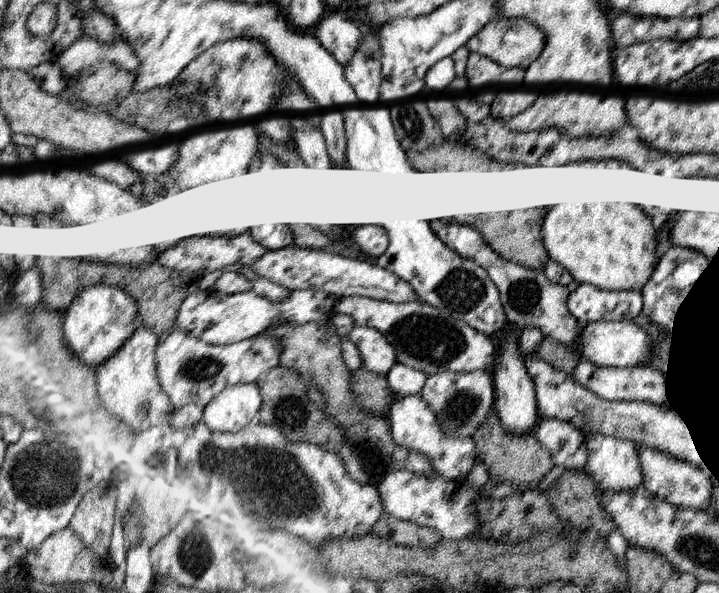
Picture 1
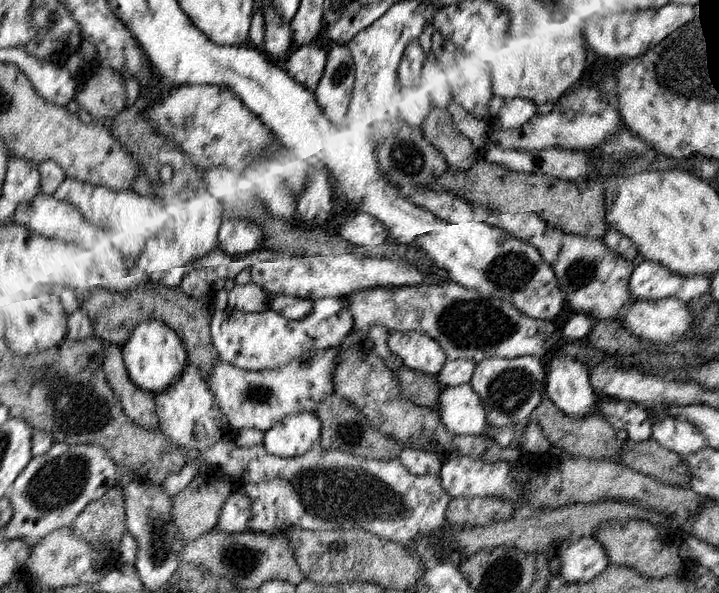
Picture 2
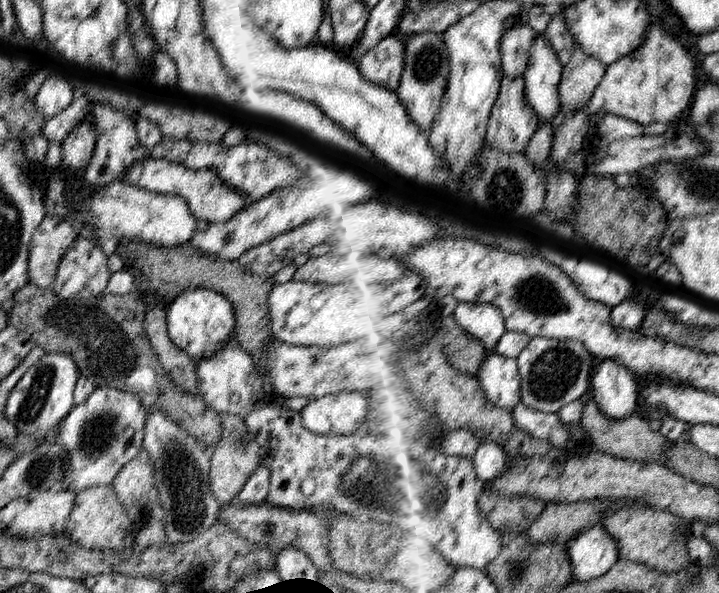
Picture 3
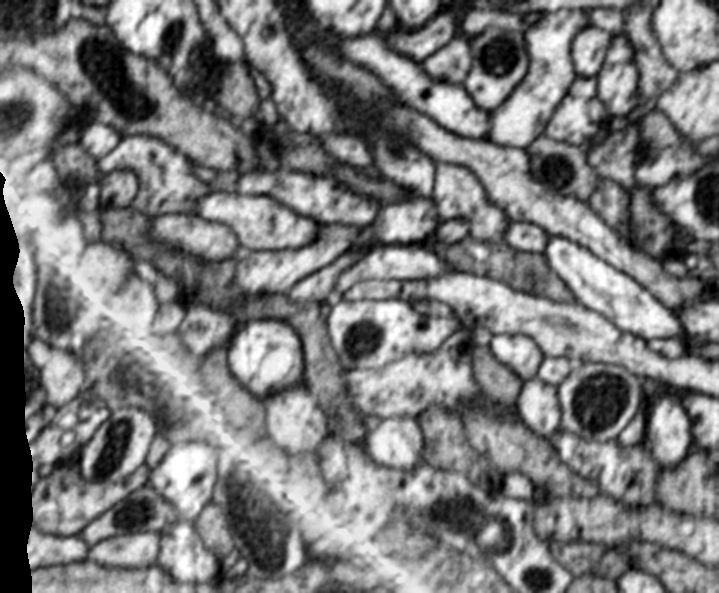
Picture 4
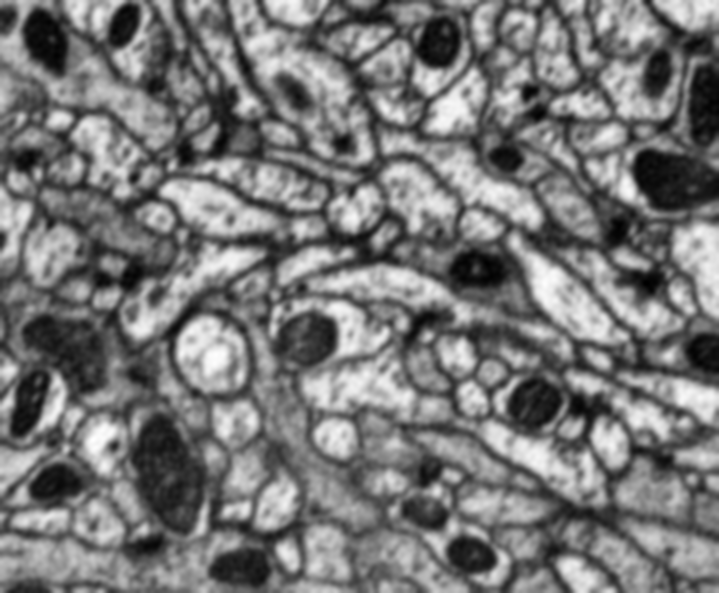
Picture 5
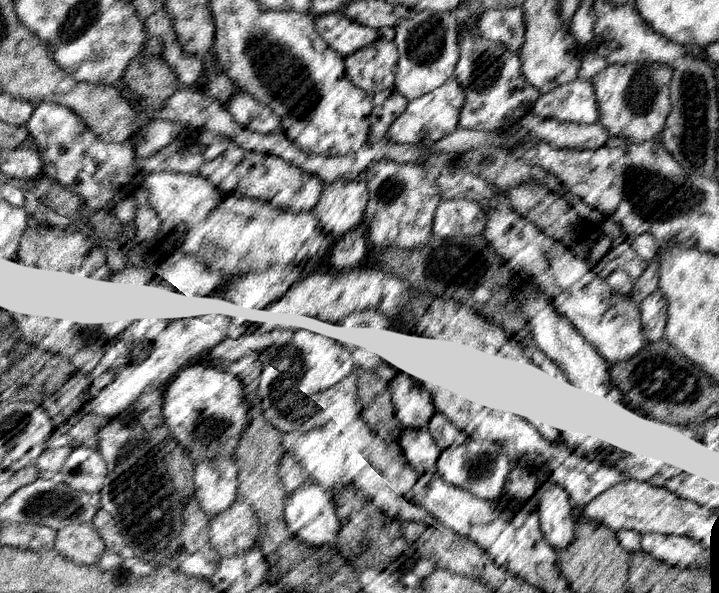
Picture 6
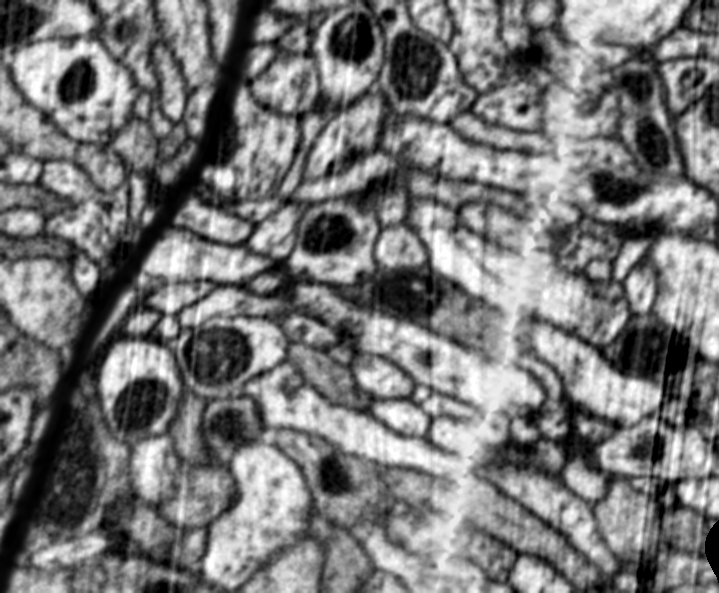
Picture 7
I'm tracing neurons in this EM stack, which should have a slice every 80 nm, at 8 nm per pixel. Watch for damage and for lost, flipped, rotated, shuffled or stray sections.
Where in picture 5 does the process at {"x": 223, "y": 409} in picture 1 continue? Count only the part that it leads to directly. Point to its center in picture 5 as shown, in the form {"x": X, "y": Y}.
{"x": 337, "y": 439}

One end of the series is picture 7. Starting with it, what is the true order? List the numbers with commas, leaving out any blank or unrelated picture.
7, 6, 5, 4, 3, 2, 1

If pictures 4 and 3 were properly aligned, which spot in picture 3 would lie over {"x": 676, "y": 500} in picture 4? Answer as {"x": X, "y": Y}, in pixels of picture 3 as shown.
{"x": 625, "y": 459}

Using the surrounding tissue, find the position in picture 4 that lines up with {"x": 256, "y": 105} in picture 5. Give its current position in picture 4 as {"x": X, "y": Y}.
{"x": 309, "y": 113}

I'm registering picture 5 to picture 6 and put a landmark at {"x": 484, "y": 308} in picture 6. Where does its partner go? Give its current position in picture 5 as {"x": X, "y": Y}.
{"x": 517, "y": 312}

